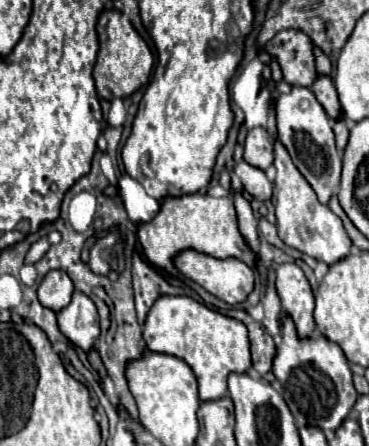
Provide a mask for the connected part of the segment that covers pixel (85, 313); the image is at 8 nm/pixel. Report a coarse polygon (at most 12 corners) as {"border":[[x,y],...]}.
{"border":[[81,292],[57,314],[61,332],[89,352],[99,314]]}

